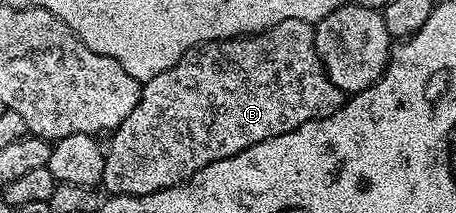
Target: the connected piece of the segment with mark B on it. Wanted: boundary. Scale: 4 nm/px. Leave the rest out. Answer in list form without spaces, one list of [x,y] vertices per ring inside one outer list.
[[[283,19],[283,23],[275,23],[275,27],[262,33],[234,37],[232,41],[209,41],[188,49],[175,67],[144,82],[135,111],[108,138],[101,176],[104,192],[119,197],[142,197],[178,185],[219,159],[239,155],[239,151],[247,151],[255,143],[295,131],[303,123],[339,111],[347,97],[325,74],[315,51],[313,30],[308,21]]]

